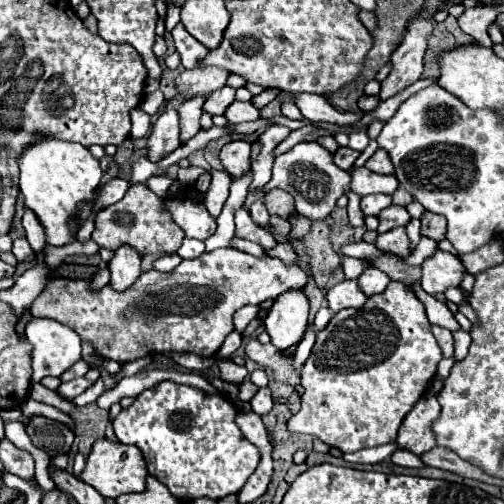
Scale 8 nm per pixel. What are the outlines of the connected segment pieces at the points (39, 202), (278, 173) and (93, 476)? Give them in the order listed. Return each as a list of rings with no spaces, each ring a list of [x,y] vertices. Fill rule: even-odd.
[[[34,138],[18,156],[20,166],[20,192],[26,198],[26,206],[36,212],[40,224],[46,230],[46,240],[52,246],[64,246],[74,240],[68,220],[76,214],[76,204],[90,200],[102,178],[102,168],[88,148],[58,138]]]
[[[300,142],[286,154],[274,158],[272,178],[266,184],[264,192],[272,188],[282,188],[290,192],[296,200],[296,210],[302,216],[320,222],[332,214],[332,210],[336,208],[336,200],[344,194],[348,184],[350,184],[350,172],[338,168],[332,162],[332,154],[326,148],[322,148],[318,142]]]
[[[98,438],[90,450],[90,456],[86,460],[86,468],[80,474],[80,478],[96,488],[102,496],[118,498],[120,494],[128,492],[142,492],[146,486],[146,460],[142,458],[142,452],[136,446],[126,446],[122,442],[112,442],[108,438]]]

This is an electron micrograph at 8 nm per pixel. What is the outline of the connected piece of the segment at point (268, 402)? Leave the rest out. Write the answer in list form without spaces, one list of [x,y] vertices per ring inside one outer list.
[[[260,388],[260,390],[254,394],[254,398],[250,400],[250,404],[252,404],[252,410],[254,410],[256,414],[260,414],[260,416],[266,414],[266,412],[270,412],[272,406],[274,406],[270,388]]]

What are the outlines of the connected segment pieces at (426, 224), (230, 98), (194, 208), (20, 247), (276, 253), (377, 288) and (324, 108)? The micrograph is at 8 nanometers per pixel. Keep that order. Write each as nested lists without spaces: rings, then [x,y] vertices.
[[[426,210],[422,216],[422,234],[440,242],[446,234],[446,218],[442,218],[440,214],[430,214]]]
[[[224,86],[222,90],[216,90],[214,94],[210,94],[210,98],[204,102],[204,110],[210,116],[218,116],[224,114],[224,110],[234,102],[234,88]]]
[[[162,198],[162,206],[172,216],[174,224],[182,228],[186,238],[206,240],[216,230],[216,220],[208,214],[202,202],[190,202],[186,198]]]
[[[20,236],[20,238],[14,240],[12,252],[14,252],[14,256],[18,258],[18,262],[24,262],[28,256],[34,256],[34,250],[32,250],[32,246],[28,244],[26,236]]]
[[[290,242],[278,244],[274,250],[268,250],[268,254],[274,256],[274,258],[280,258],[282,262],[286,262],[290,266],[298,266],[298,252]]]
[[[366,268],[360,274],[358,282],[366,296],[374,296],[374,294],[380,294],[382,290],[386,290],[386,286],[390,284],[390,276],[382,274],[382,270],[378,270],[378,268]]]
[[[278,90],[276,100],[280,100],[280,102],[294,102],[298,106],[298,110],[302,112],[302,116],[312,120],[312,122],[352,124],[352,122],[360,120],[360,116],[356,116],[356,114],[348,114],[348,112],[336,110],[320,94],[290,94],[290,92],[280,92]]]

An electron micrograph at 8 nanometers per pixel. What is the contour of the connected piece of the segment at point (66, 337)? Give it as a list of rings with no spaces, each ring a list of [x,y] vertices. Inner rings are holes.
[[[32,318],[26,324],[26,340],[32,344],[32,383],[44,376],[60,376],[82,358],[82,340],[66,324]]]

